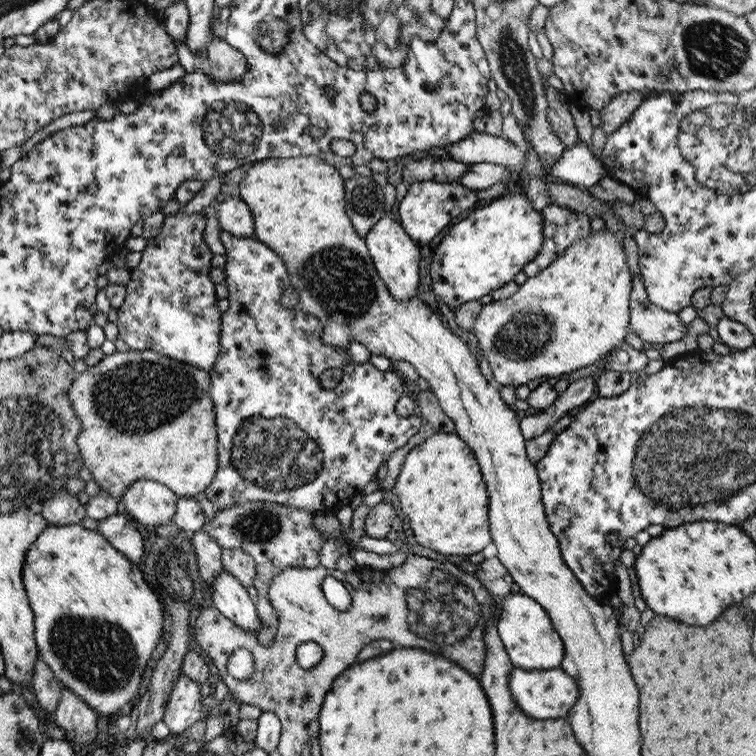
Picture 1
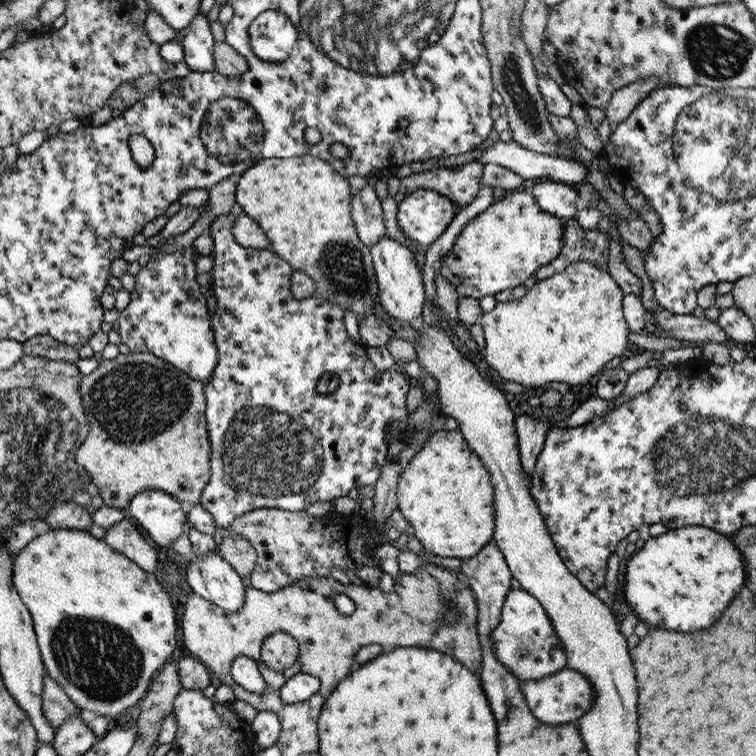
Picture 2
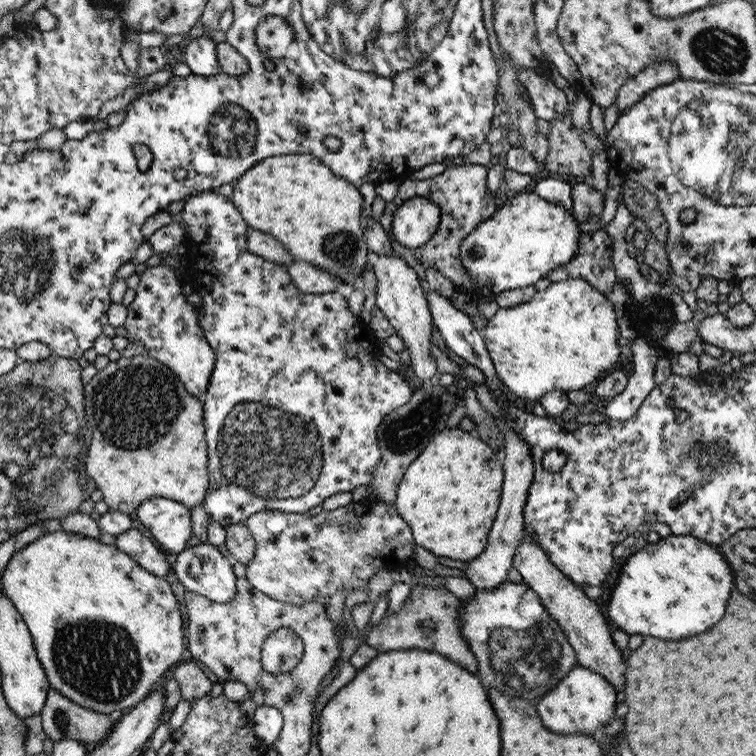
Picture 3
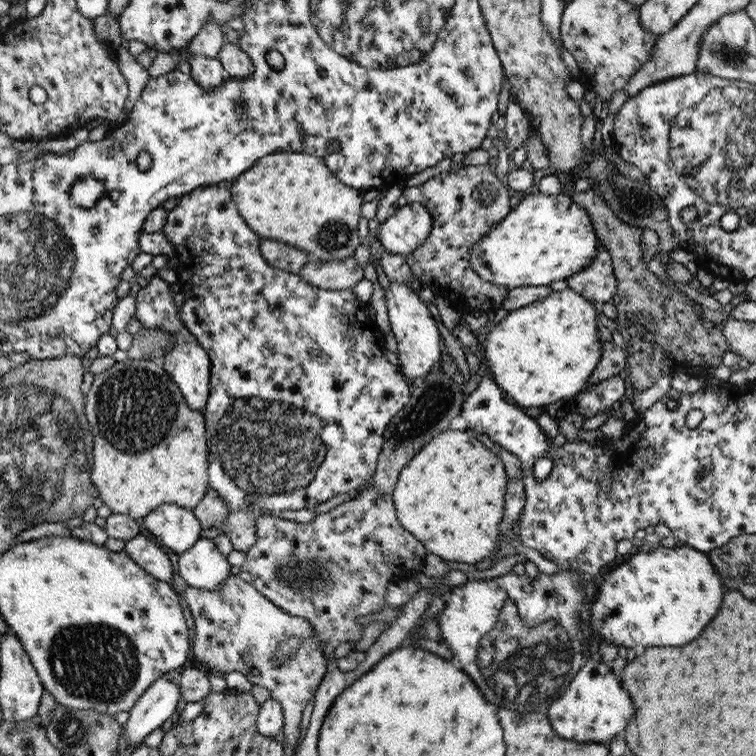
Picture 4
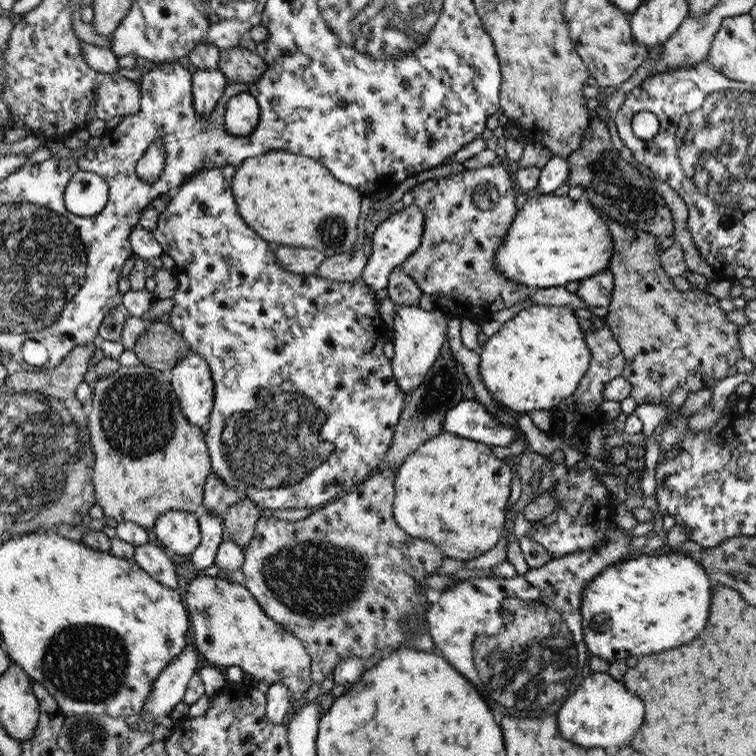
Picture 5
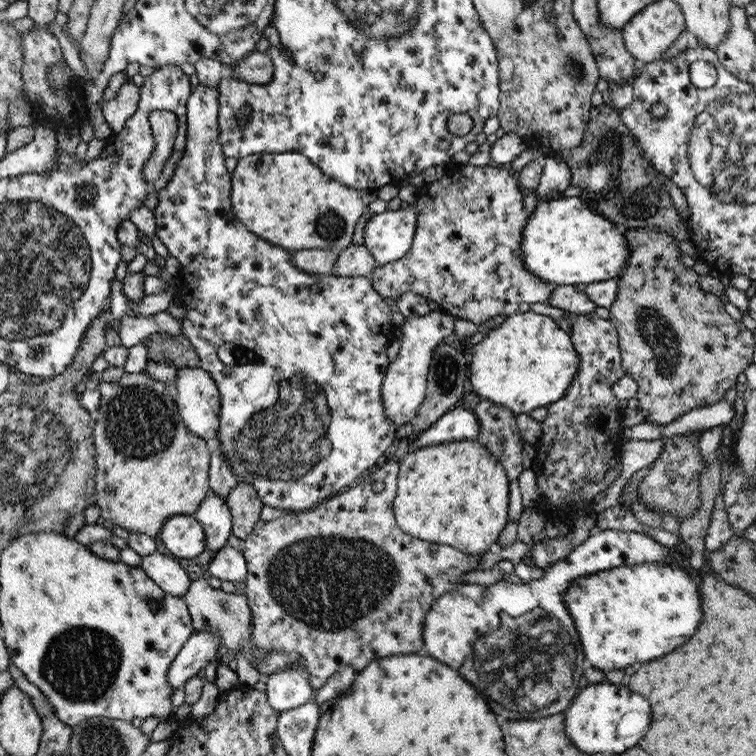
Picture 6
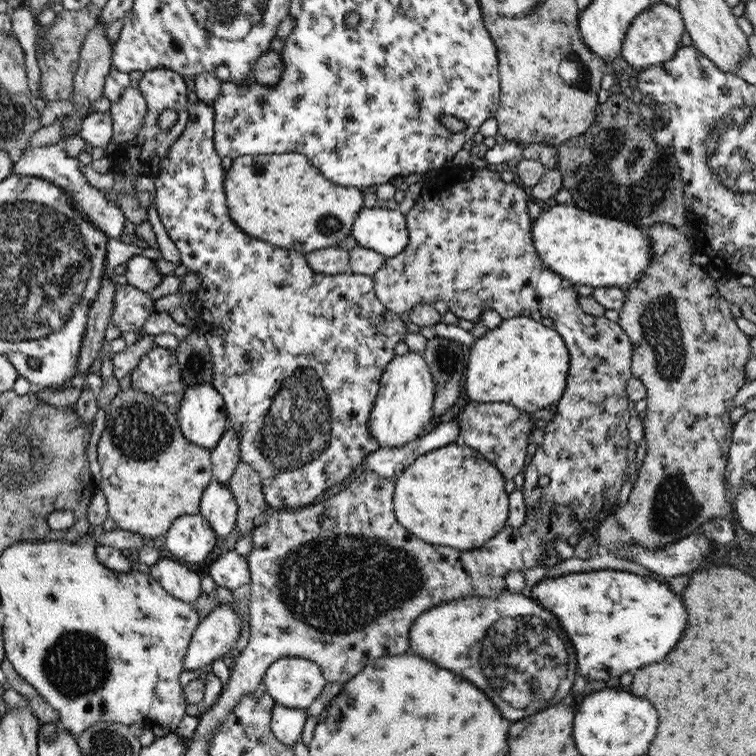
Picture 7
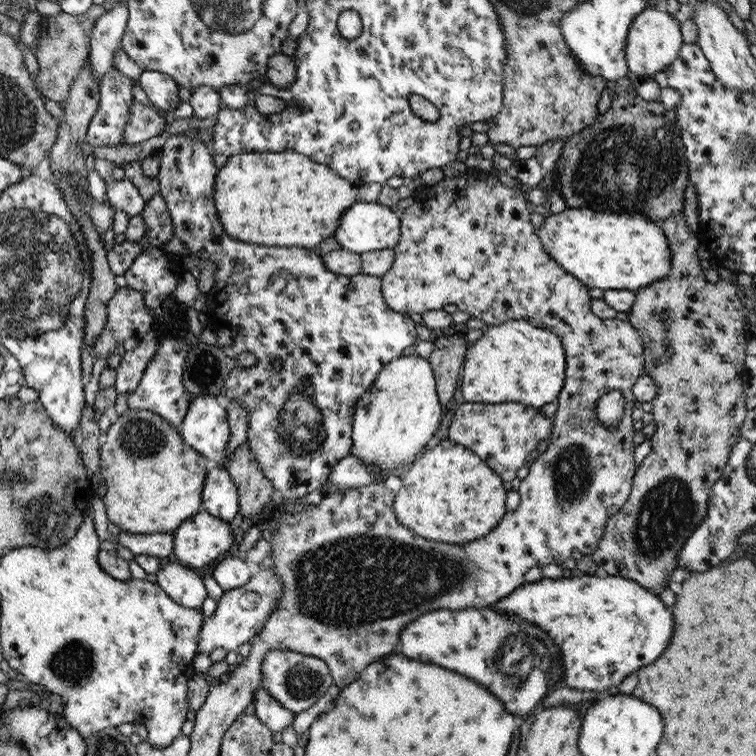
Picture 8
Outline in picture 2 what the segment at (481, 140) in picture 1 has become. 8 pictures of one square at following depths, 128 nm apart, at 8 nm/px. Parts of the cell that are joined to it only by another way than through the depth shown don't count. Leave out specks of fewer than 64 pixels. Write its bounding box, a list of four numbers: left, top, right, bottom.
[480,139,588,185]

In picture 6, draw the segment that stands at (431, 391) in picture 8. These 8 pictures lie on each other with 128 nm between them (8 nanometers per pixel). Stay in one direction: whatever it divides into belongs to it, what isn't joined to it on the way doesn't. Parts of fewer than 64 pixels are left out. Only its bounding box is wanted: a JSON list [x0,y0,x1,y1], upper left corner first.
[382,308,455,434]

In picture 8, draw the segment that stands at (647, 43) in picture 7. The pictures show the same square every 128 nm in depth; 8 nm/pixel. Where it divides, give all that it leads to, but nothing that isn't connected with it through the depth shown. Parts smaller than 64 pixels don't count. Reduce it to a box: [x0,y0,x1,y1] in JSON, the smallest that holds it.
[625,6,683,81]

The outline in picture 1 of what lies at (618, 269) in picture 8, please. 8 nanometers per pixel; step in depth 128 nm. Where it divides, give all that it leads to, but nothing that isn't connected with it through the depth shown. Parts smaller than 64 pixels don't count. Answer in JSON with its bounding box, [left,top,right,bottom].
[430,193,544,310]

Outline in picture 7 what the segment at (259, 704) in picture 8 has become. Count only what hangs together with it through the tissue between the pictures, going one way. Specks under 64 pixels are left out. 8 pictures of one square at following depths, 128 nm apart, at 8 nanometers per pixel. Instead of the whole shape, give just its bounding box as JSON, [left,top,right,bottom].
[270,704,308,747]

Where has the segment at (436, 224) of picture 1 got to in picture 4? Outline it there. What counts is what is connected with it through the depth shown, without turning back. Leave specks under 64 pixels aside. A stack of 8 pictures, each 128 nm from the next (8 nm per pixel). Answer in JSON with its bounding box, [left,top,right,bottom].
[378,203,432,256]

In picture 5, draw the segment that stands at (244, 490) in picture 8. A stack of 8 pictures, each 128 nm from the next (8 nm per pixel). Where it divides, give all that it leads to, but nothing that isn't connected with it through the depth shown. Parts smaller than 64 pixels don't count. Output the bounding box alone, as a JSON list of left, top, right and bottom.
[223,496,261,548]

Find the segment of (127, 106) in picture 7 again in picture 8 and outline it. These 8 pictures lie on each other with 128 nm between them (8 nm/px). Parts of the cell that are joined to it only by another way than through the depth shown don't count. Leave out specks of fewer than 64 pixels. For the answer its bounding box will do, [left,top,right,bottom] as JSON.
[125,100,166,145]

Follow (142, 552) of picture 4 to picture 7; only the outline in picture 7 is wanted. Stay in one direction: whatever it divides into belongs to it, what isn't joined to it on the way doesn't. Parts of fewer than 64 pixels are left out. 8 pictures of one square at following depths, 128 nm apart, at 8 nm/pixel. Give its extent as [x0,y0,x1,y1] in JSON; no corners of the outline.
[150,558,202,604]

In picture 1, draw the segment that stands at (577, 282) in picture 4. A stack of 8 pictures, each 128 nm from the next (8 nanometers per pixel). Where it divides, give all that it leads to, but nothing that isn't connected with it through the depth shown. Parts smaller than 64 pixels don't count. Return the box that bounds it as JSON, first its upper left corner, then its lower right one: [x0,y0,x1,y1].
[524,205,592,276]

